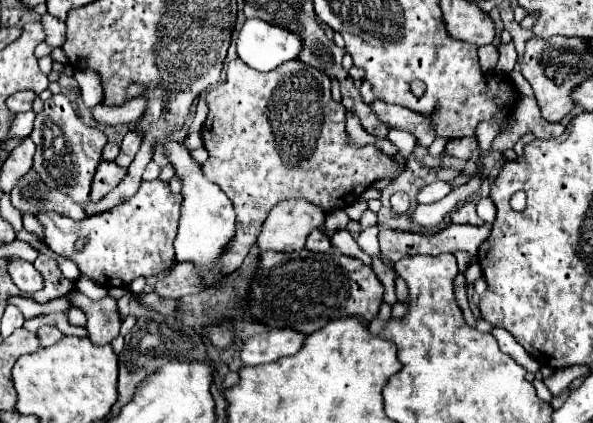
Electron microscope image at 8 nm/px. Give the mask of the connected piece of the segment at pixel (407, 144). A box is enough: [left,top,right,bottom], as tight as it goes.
[388,127,416,163]

